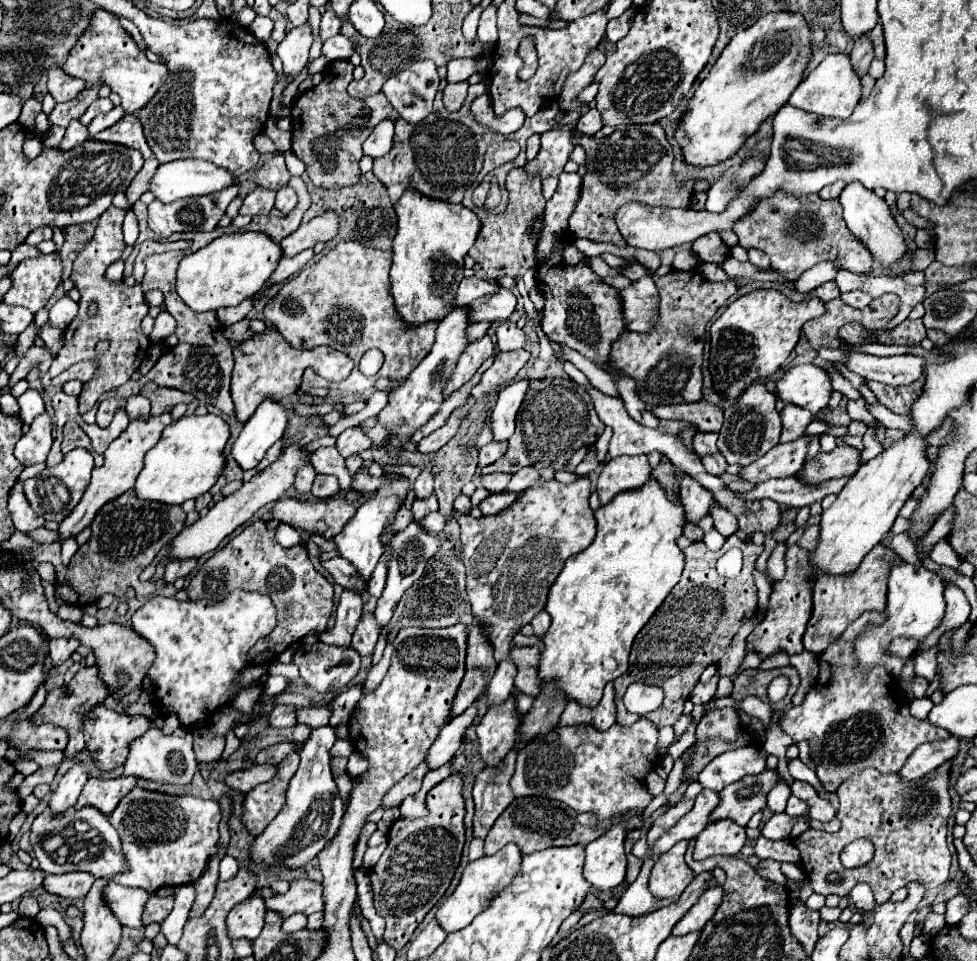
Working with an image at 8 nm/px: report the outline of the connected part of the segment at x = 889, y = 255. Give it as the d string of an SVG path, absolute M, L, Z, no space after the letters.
M850 182L844 186L844 190L840 194L840 204L844 208L844 220L846 220L848 228L852 230L852 234L856 238L860 238L860 242L864 242L864 246L870 248L872 256L876 260L880 260L884 266L894 264L906 252L902 232L898 228L896 220L890 216L890 208L884 198L876 196L872 190L866 190L860 182Z

